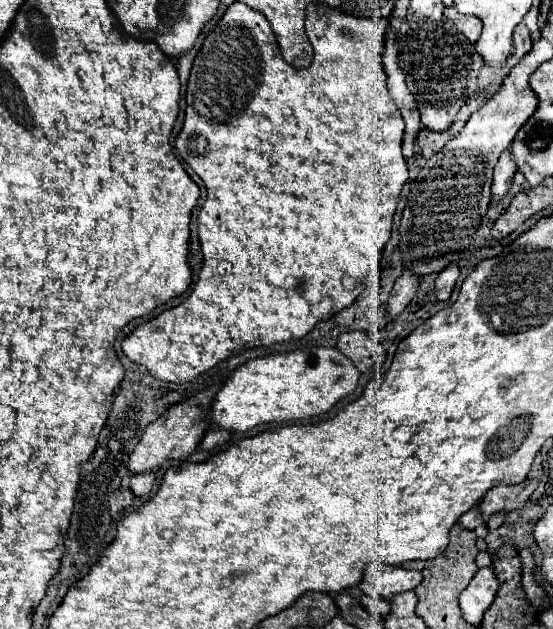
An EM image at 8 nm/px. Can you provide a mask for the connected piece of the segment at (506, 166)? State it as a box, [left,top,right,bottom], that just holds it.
[492,151,516,203]

